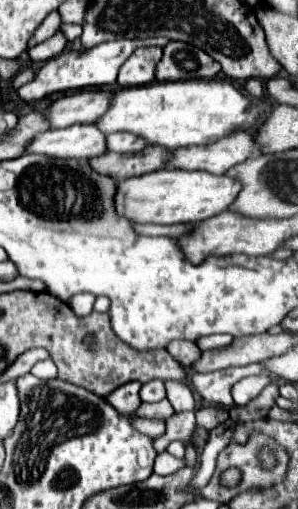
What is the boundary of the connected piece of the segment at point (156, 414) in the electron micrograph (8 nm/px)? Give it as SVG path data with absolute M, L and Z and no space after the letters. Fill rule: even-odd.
M162 399L158 403L142 403L138 409L138 415L150 417L150 419L168 419L174 413L168 399Z

